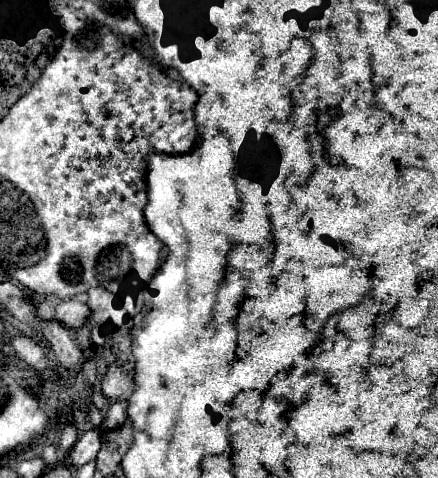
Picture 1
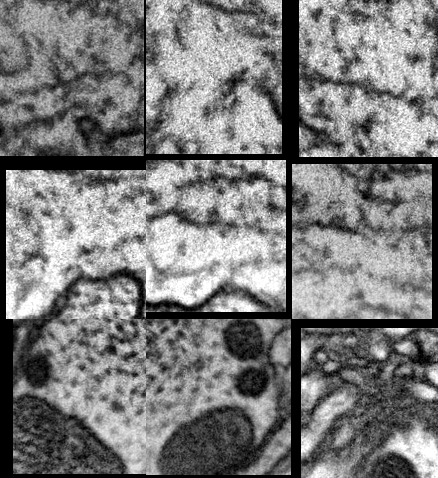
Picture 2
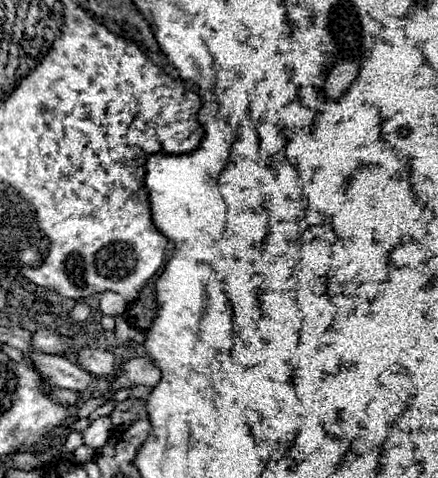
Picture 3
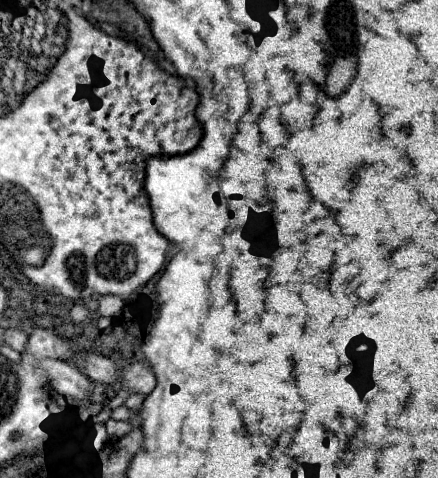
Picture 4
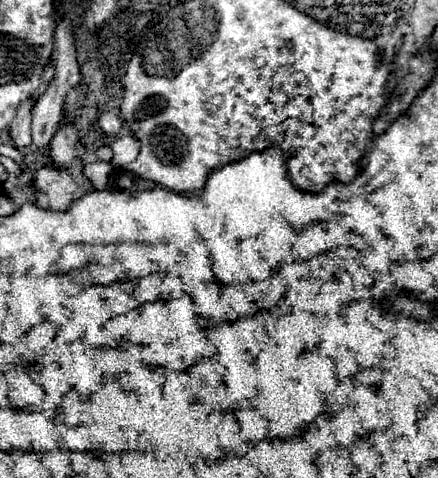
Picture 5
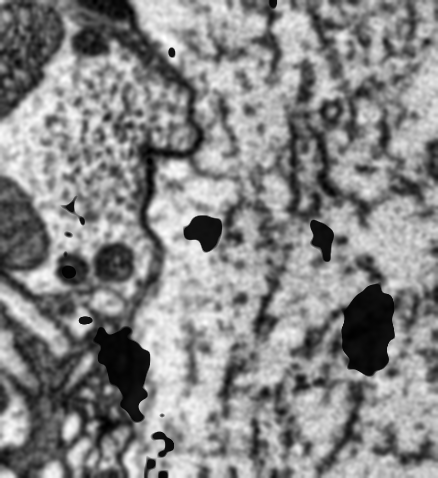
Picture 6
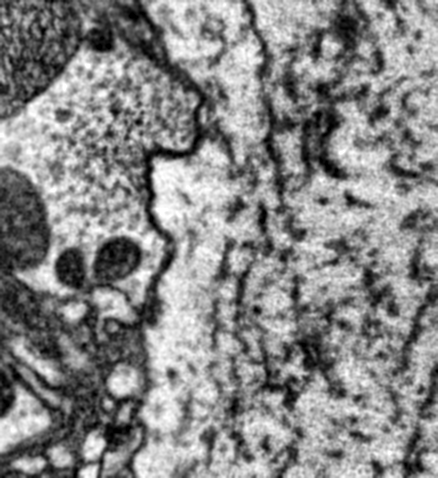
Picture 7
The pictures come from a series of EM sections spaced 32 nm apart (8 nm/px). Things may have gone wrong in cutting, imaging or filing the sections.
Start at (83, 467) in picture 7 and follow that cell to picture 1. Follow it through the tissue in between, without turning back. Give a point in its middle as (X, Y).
(83, 475)

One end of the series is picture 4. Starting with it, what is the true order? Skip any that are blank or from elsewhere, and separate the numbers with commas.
4, 3, 5, 7, 1, 2, 6

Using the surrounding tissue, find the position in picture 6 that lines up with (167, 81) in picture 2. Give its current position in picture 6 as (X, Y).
(372, 202)

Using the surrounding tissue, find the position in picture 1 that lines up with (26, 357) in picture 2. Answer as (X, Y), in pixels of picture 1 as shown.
(102, 30)

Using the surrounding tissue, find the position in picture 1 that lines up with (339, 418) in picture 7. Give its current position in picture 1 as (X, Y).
(336, 430)

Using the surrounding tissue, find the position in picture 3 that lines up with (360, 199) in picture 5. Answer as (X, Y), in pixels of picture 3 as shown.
(220, 95)

